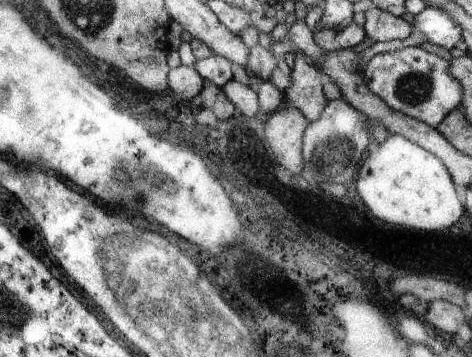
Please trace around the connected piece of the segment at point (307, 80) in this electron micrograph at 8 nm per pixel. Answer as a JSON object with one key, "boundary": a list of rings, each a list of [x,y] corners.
{"boundary":[[[296,52],[291,84],[283,91],[285,100],[288,100],[288,106],[296,107],[306,115],[306,118],[309,121],[315,121],[322,114],[324,107],[329,101],[323,91],[325,82],[324,74],[322,74],[314,65],[311,65],[302,52]]]}

